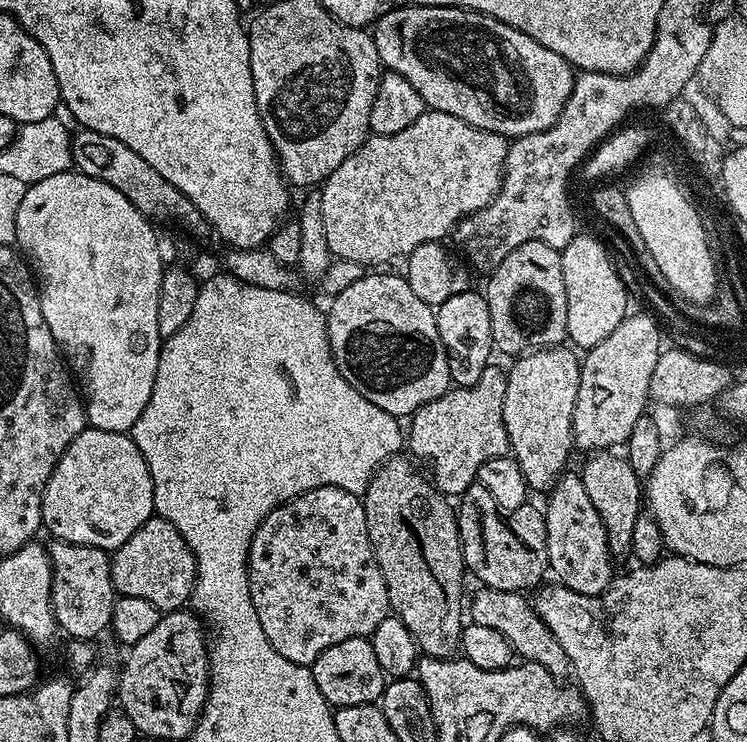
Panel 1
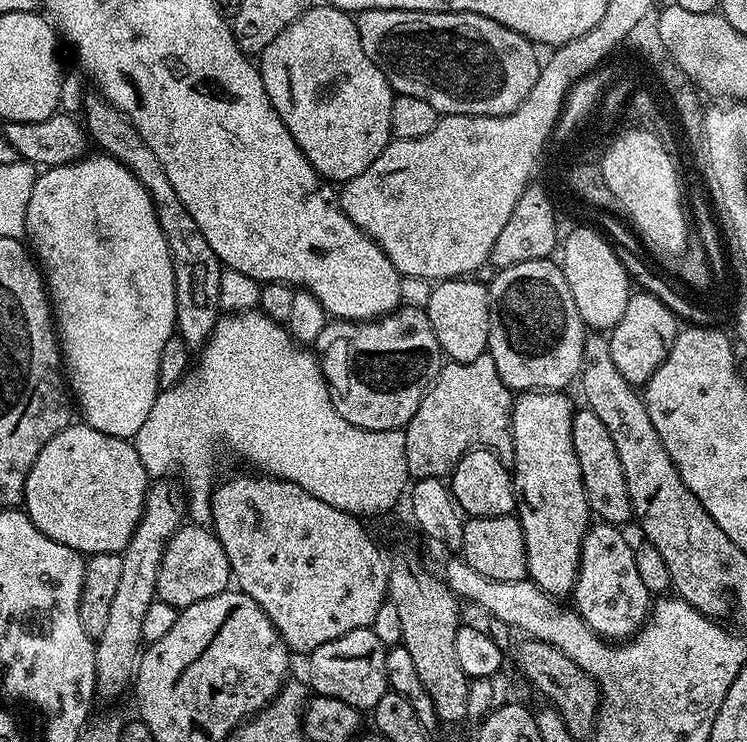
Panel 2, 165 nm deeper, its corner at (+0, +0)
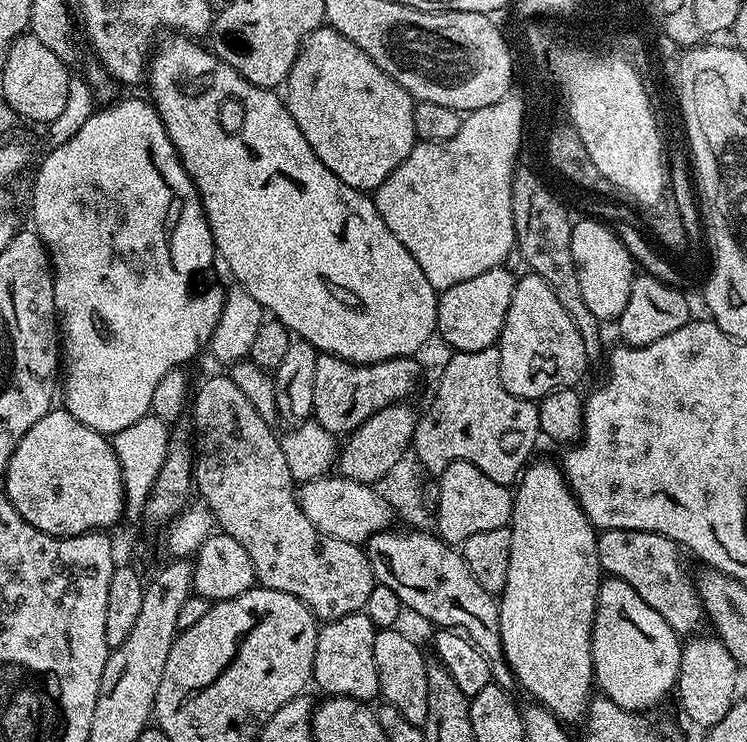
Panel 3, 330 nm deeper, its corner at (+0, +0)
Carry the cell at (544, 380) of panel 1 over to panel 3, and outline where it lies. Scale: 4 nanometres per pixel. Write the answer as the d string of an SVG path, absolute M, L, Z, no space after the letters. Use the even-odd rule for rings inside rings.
M533 459L528 467L524 469L518 483L514 488L512 498L512 519L510 521L510 570L506 570L506 586L503 592L499 593L498 603L500 605L500 633L502 634L502 650L504 660L512 672L513 679L517 685L522 684L532 695L531 699L548 708L556 716L556 719L565 725L572 726L572 723L583 721L587 702L594 690L592 679L592 623L596 613L596 599L602 573L598 562L598 546L596 545L597 529L586 518L582 506L576 500L568 480L564 477L564 469L559 463L552 460Z

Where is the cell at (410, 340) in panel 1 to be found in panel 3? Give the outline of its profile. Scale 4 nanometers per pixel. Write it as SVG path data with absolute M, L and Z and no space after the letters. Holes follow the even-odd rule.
M320 354L315 367L311 413L315 423L321 424L327 432L347 434L362 426L370 414L378 414L378 410L386 406L407 401L420 380L418 361L411 356L399 356L377 364L352 364L340 356Z

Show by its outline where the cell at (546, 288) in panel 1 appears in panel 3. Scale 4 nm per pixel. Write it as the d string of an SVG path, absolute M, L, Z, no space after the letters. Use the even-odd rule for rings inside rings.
M521 275L517 279L514 294L510 298L510 308L506 310L506 322L502 326L502 334L498 341L500 377L510 394L536 402L541 396L559 388L576 388L584 376L584 367L590 364L590 357L586 354L582 334L576 329L572 316L562 310L562 302L558 302L554 290L550 290L550 286L541 276L527 275Z

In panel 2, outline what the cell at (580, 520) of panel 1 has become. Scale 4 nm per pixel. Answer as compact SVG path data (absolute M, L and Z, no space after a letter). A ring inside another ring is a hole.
M596 522L584 535L580 550L580 569L570 593L576 599L574 611L585 620L592 632L609 642L623 642L639 632L650 611L650 593L635 565L633 545L614 524Z

